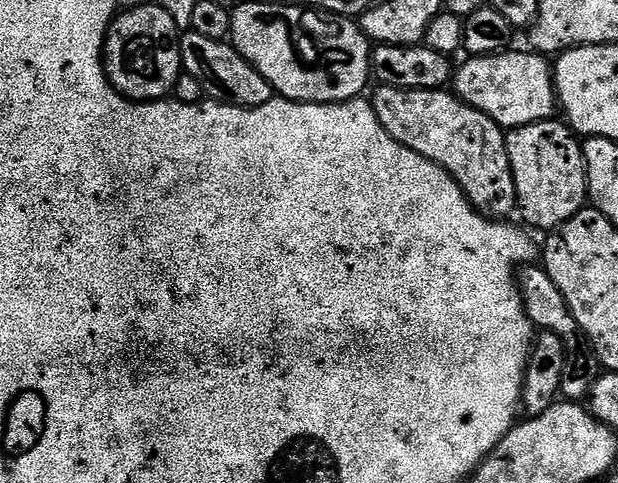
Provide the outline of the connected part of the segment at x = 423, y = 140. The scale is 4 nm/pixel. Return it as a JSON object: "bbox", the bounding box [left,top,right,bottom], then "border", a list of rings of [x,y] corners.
{"bbox":[370,87,517,221],"border":[[[396,87],[374,88],[375,96],[370,96],[371,108],[377,113],[377,121],[401,145],[413,149],[413,153],[421,153],[429,161],[433,161],[439,167],[445,168],[463,188],[467,194],[467,200],[476,211],[488,219],[496,221],[506,220],[507,215],[516,214],[517,200],[515,197],[515,182],[511,172],[511,162],[507,156],[507,136],[504,128],[498,127],[485,113],[473,109],[468,103],[457,98],[450,90],[437,91],[406,91]]]}

